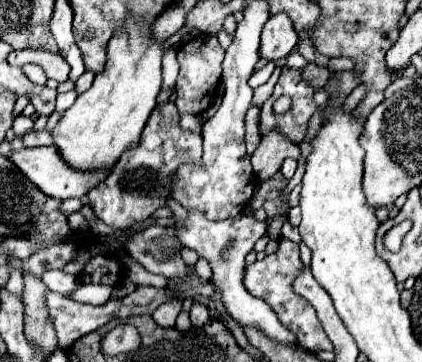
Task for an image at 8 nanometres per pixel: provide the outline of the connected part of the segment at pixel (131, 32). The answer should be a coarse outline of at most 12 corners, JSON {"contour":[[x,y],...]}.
{"contour":[[127,20],[105,70],[51,130],[75,170],[109,170],[161,90],[163,42]]}

